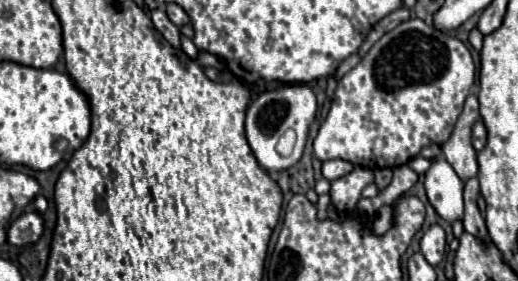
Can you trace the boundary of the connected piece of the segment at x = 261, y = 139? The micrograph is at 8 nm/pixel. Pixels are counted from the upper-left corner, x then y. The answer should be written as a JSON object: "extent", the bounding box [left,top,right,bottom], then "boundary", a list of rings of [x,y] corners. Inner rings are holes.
{"extent":[245,84,317,174],"boundary":[[[281,84],[279,88],[265,90],[247,106],[245,136],[247,136],[247,142],[249,142],[257,162],[269,174],[277,174],[279,170],[291,168],[293,164],[299,162],[303,148],[305,148],[305,142],[307,142],[307,132],[309,132],[311,122],[315,120],[315,114],[317,114],[317,98],[315,98],[315,92],[307,84]],[[289,128],[297,132],[295,148],[289,156],[279,156],[275,150],[275,144],[277,144],[279,136]]]}

